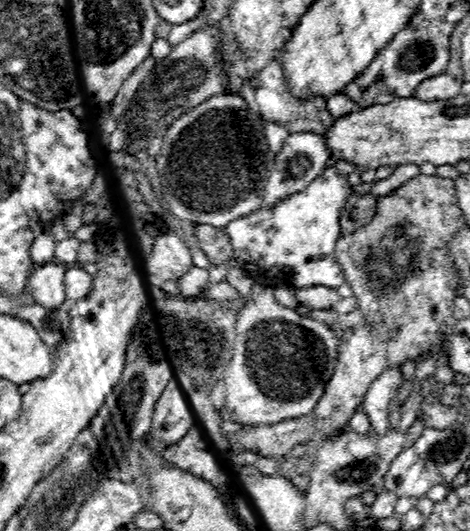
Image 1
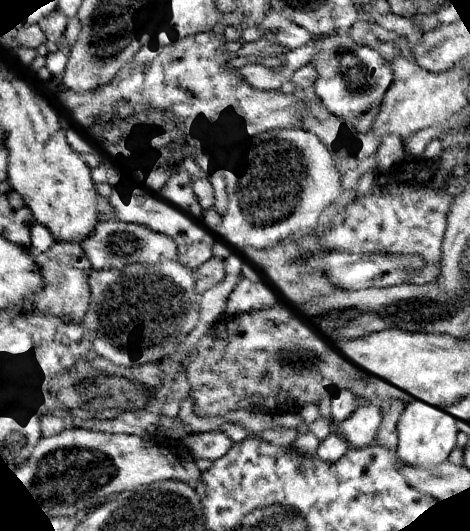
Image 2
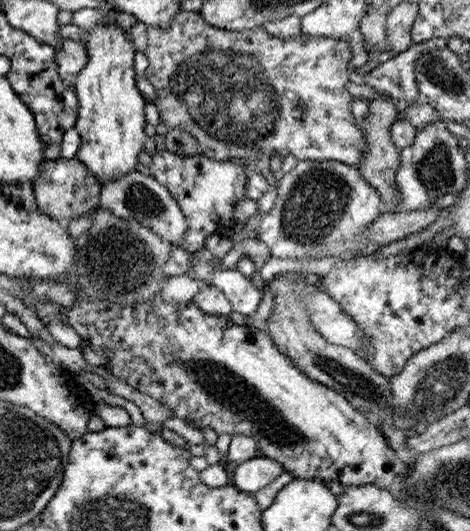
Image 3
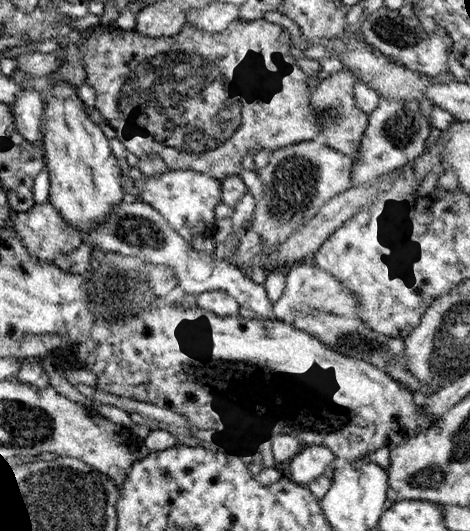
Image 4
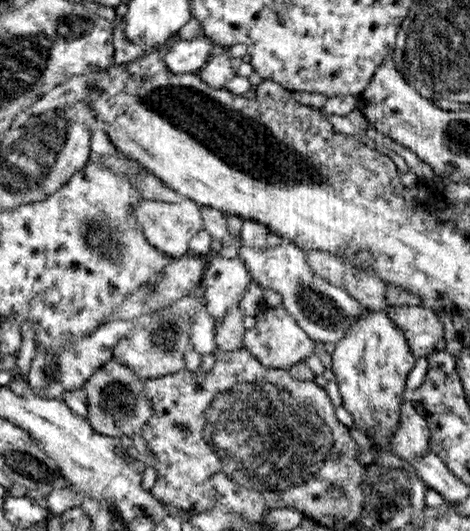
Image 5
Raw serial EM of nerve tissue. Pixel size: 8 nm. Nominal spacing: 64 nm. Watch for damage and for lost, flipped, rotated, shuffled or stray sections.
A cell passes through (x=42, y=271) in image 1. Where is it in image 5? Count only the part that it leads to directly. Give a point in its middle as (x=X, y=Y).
(x=189, y=55)

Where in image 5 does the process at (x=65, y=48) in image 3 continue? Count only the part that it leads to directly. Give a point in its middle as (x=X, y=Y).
(x=411, y=440)

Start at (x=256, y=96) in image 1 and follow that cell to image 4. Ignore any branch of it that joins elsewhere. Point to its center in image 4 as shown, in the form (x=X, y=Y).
(x=44, y=236)

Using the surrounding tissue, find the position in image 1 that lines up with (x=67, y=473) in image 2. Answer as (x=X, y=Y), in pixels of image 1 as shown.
(x=115, y=20)

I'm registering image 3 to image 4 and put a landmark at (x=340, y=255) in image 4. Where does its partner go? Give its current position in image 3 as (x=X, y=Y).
(x=339, y=282)

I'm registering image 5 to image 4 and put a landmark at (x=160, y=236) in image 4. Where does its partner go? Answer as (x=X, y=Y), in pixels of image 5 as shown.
(x=304, y=306)

